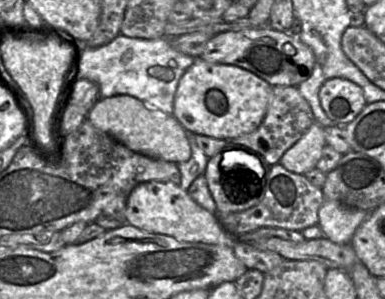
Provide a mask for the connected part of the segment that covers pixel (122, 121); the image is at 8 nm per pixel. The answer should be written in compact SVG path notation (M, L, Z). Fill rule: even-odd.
M130 95L100 98L88 112L87 119L94 127L134 152L175 163L186 162L191 157L191 146L185 129L175 117Z

